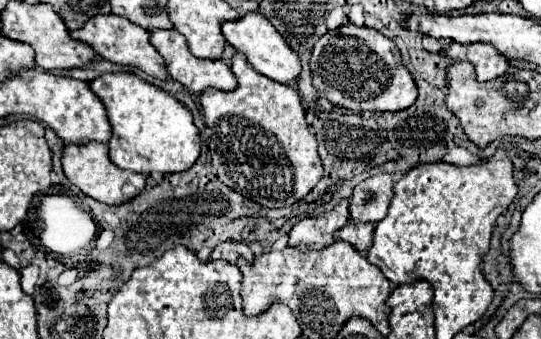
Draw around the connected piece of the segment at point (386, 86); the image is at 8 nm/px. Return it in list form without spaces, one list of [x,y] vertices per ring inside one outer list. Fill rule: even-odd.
[[[347,24],[321,36],[311,54],[313,86],[329,102],[353,112],[397,112],[417,100],[417,86],[403,66],[399,48],[377,30]]]

